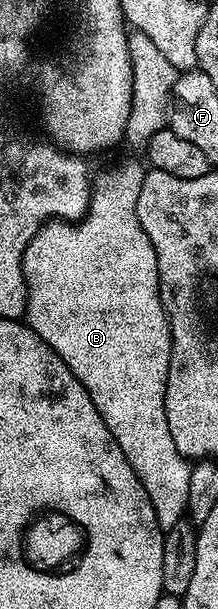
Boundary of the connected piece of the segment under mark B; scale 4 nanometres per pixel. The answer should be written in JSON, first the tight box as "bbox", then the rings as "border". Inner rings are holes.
{"bbox":[24,164,193,530],"border":[[[124,164],[92,193],[92,205],[83,220],[53,220],[40,228],[24,251],[24,281],[28,287],[26,323],[66,362],[70,374],[82,382],[102,422],[118,442],[126,462],[138,474],[161,528],[167,530],[185,519],[193,465],[174,446],[166,422],[164,391],[170,366],[172,331],[160,300],[158,258],[138,218],[138,190],[144,172],[136,164]]]}

